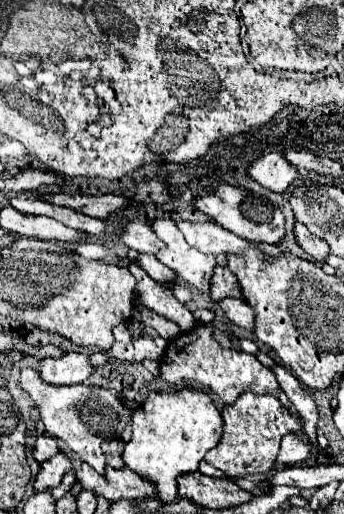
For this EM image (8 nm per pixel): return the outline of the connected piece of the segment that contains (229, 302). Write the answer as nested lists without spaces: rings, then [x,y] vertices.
[[[226,297],[222,301],[218,301],[218,305],[222,307],[224,315],[236,323],[238,327],[252,331],[254,329],[254,311],[250,311],[250,305],[244,303],[244,299],[236,299],[236,297]]]

